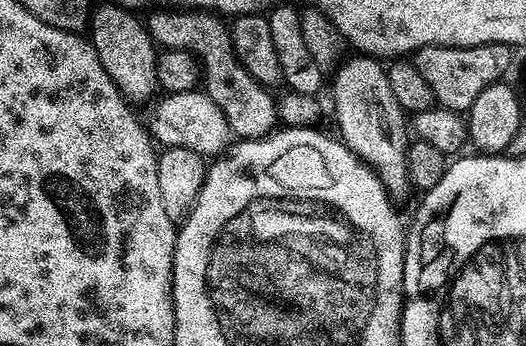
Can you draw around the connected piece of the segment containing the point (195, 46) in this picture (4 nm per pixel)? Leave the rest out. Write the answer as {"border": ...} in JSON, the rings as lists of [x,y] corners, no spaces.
{"border":[[[212,22],[210,26],[212,26],[212,32],[202,34],[202,40],[184,42],[184,47],[186,47],[186,44],[190,44],[190,53],[199,62],[204,94],[211,98],[218,109],[223,112],[229,129],[237,137],[255,138],[267,136],[269,132],[273,131],[274,125],[277,123],[276,105],[274,104],[268,108],[269,100],[264,100],[264,95],[269,92],[269,89],[265,85],[259,84],[236,61],[229,27],[224,22],[218,26]]]}

